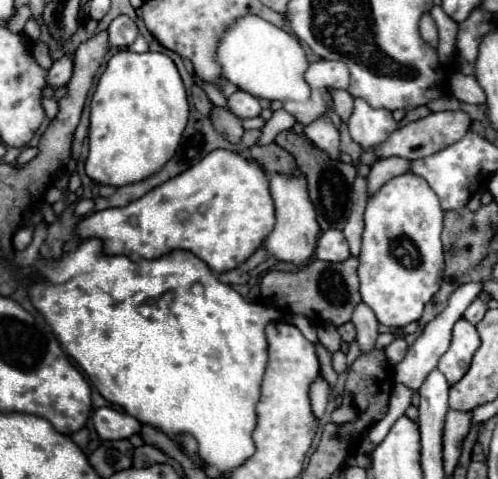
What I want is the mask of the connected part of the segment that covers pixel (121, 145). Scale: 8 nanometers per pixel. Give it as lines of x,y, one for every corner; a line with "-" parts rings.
117,52
109,60
91,100
89,156
85,162
87,176
93,182
113,188
153,176
173,158
187,118
187,94
175,64
167,54

